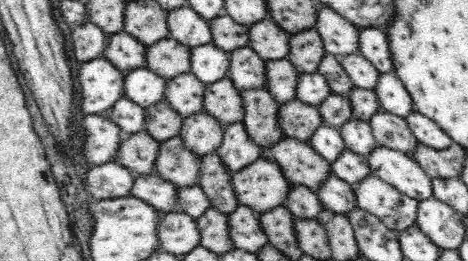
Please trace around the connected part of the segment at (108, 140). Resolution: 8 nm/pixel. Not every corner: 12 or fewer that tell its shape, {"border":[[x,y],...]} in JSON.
{"border":[[104,114],[82,122],[84,159],[115,163],[121,127]]}

